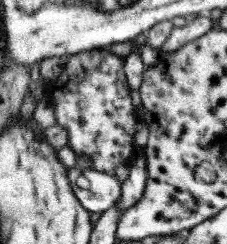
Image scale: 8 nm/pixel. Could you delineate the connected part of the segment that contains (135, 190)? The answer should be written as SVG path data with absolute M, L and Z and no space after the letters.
M140 152L138 157L132 158L127 165L129 167L129 173L121 182L118 198L120 214L138 201L141 197L142 190L144 190L144 182L146 182L146 161L144 161L144 153Z

